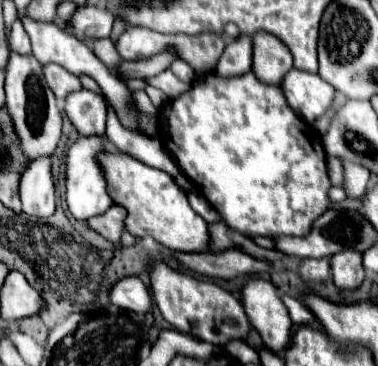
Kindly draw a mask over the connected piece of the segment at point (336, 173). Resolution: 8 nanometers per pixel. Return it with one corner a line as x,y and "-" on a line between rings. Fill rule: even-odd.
329,157
327,159
327,171
331,177
331,185
341,185
343,181
343,165
337,157

